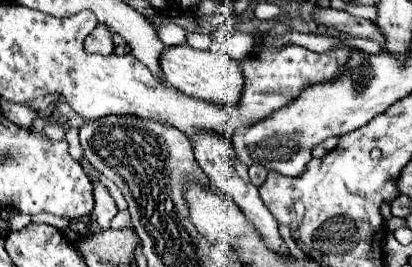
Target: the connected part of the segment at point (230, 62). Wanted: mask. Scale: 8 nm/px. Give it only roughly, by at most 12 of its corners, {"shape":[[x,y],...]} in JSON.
{"shape":[[189,45],[165,49],[167,83],[227,109],[243,93],[241,61]]}

